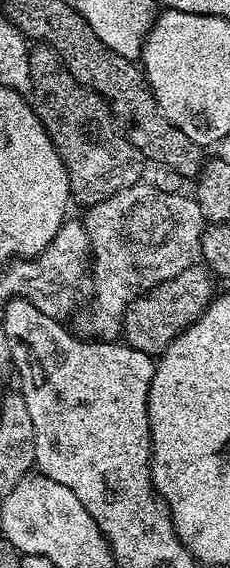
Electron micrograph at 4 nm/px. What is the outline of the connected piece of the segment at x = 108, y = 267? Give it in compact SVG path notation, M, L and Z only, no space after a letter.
M140 181L121 189L115 195L108 195L105 201L90 204L86 211L85 226L91 242L89 279L93 287L95 283L95 296L91 299L91 308L73 327L80 336L95 341L115 341L123 335L123 315L135 298L200 262L205 220L199 203L190 194L162 191L151 181Z

